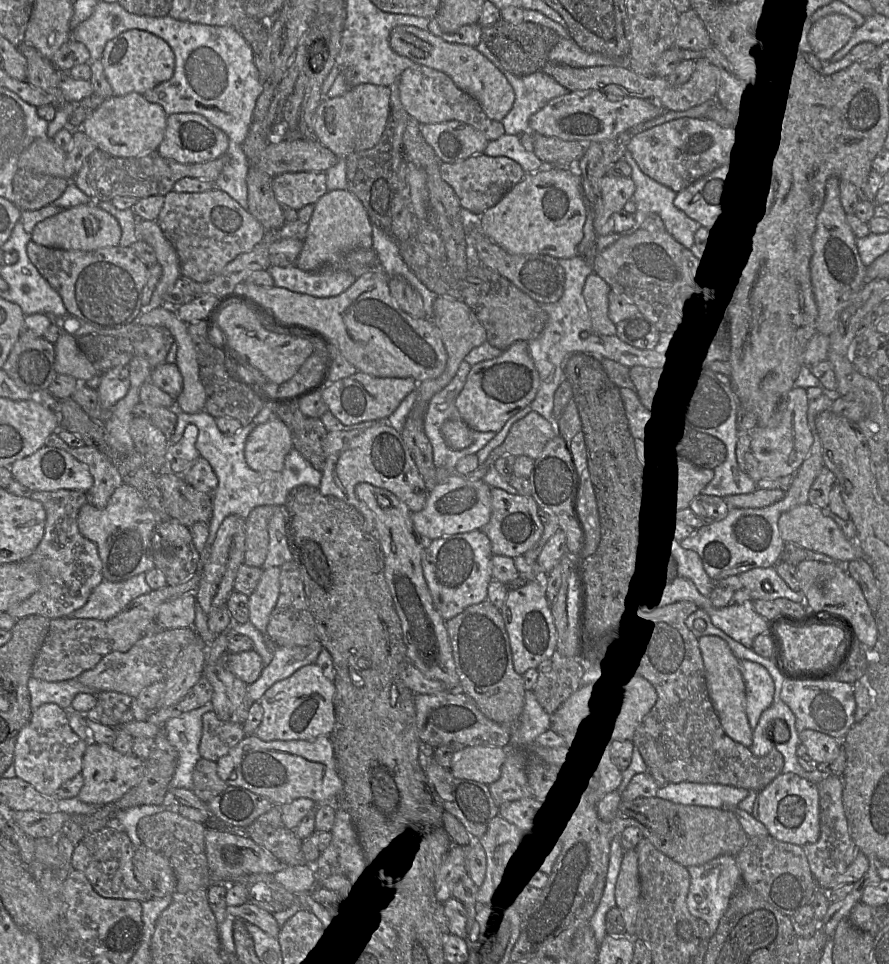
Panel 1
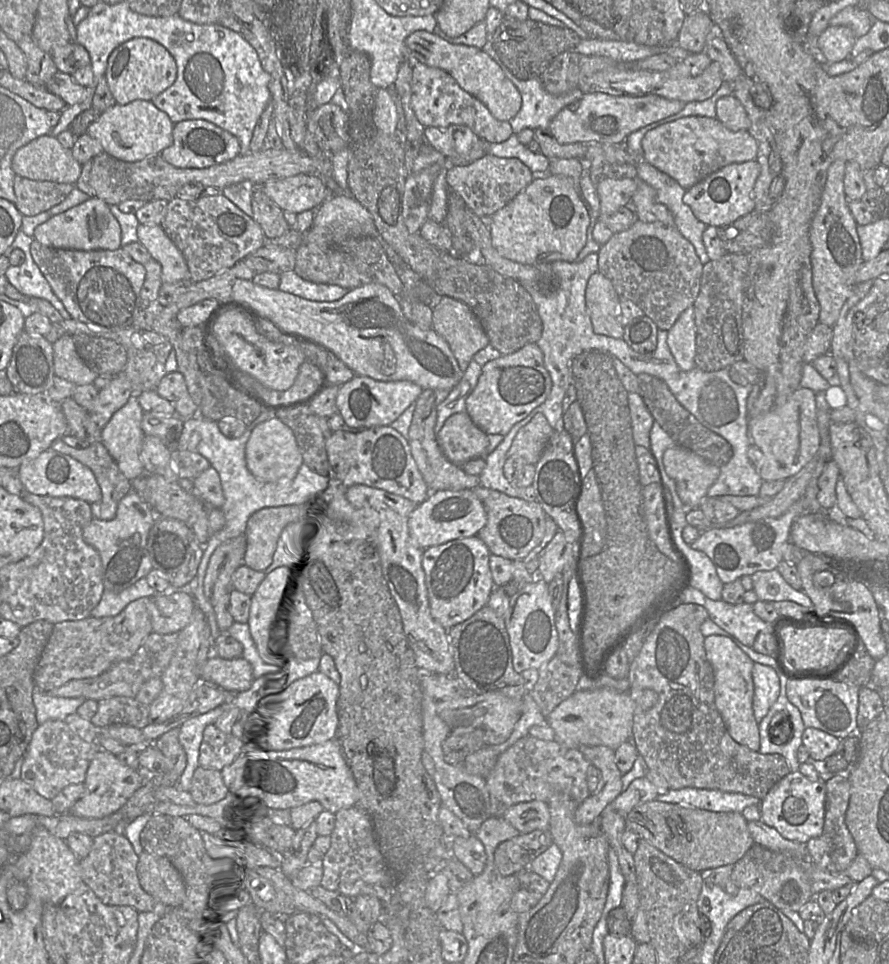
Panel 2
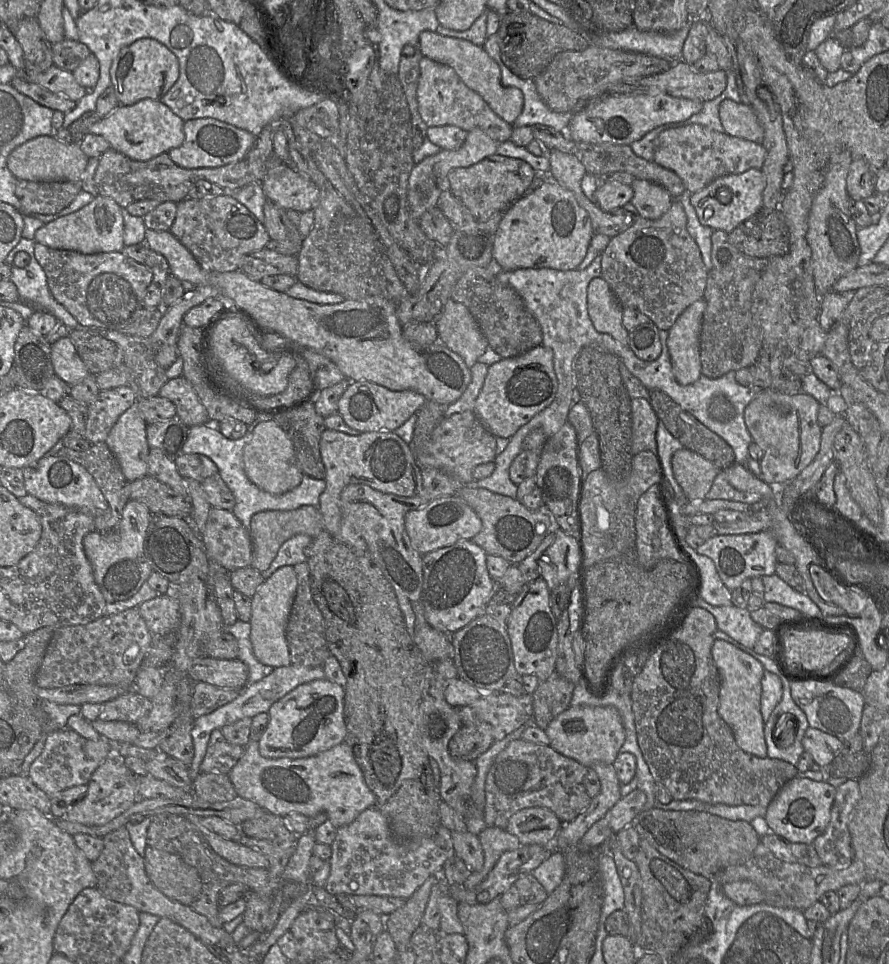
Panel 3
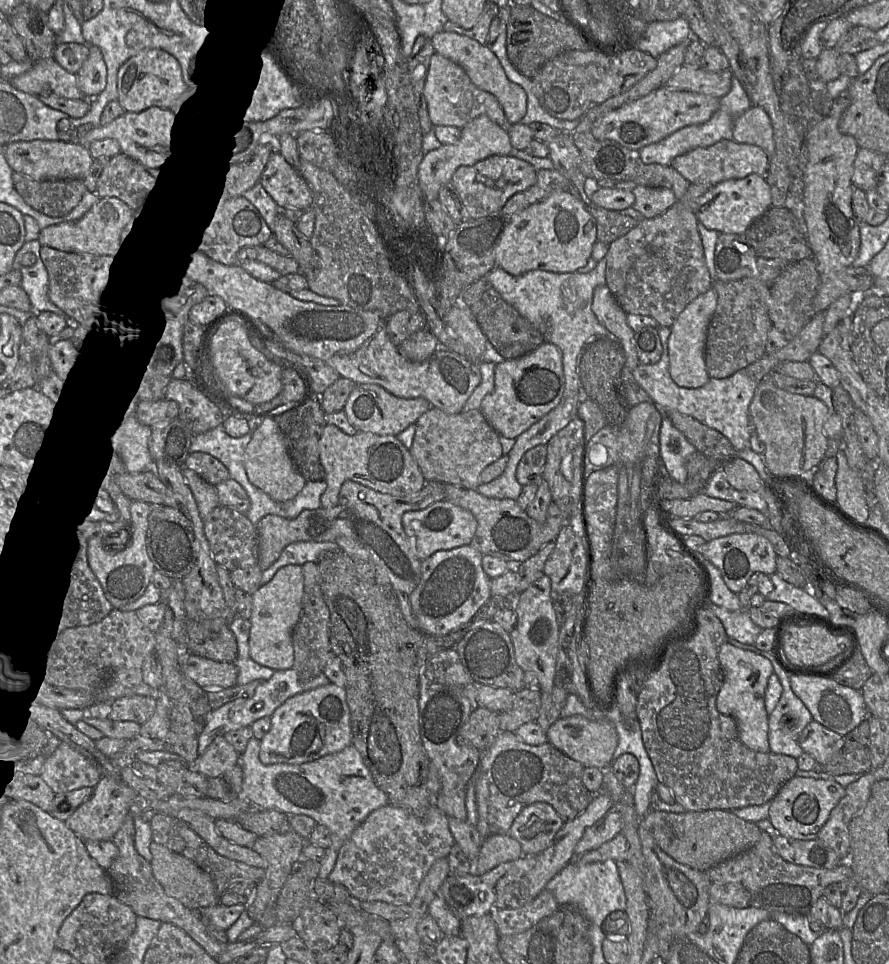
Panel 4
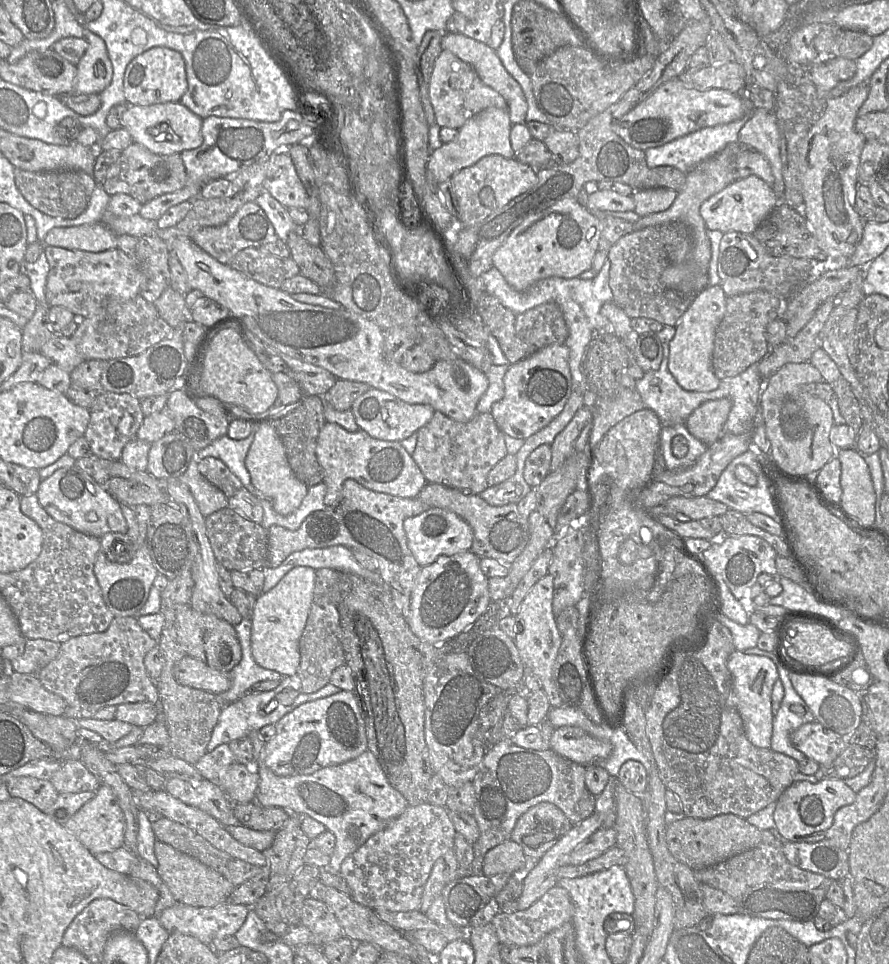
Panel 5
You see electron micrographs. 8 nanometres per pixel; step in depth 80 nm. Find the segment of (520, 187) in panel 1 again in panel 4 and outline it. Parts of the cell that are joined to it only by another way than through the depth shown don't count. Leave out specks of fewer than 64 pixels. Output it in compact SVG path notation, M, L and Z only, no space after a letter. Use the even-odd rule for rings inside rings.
M568 191L552 193L515 214L495 249L496 267L513 276L531 270L572 273L584 267L597 241L595 219Z

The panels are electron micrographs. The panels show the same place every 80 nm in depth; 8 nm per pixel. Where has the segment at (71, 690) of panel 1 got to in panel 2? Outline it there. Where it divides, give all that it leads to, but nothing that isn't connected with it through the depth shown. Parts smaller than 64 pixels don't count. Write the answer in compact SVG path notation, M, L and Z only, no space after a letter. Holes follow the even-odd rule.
M38 688L33 691L33 704L37 723L40 725L47 720L62 720L77 712L84 698L63 698L49 695Z

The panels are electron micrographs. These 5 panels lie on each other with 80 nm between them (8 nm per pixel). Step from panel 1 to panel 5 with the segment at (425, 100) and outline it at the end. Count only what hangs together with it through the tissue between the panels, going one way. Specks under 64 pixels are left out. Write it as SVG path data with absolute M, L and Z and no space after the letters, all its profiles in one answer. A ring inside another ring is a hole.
M442 51L436 59L429 83L429 98L434 109L436 124L457 130L488 107L508 110L504 97L487 86L471 65L450 51Z

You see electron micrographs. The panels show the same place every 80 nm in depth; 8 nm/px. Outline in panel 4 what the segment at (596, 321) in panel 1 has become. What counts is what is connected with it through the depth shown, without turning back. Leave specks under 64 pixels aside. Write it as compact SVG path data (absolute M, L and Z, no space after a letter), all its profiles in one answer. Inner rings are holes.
M607 285L594 289L592 311L599 323L620 342L625 353L625 366L632 372L640 364L633 344L635 332L628 326L627 314L619 306Z

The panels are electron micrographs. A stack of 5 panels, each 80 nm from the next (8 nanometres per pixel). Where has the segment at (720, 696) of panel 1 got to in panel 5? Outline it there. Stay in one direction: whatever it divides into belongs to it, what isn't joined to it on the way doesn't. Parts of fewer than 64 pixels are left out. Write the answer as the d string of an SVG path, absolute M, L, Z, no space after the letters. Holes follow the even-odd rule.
M735 650L728 658L727 667L732 678L731 691L727 705L734 707L740 714L747 739L756 747L771 748L774 714L771 707L771 692L774 683L779 679L777 665L768 657L746 654Z

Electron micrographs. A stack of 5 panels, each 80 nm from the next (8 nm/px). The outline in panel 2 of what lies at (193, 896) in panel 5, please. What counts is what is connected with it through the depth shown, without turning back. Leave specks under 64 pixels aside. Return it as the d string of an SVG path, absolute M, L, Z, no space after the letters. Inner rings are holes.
M143 850L138 855L141 887L166 907L180 906L186 897L185 883L170 860Z

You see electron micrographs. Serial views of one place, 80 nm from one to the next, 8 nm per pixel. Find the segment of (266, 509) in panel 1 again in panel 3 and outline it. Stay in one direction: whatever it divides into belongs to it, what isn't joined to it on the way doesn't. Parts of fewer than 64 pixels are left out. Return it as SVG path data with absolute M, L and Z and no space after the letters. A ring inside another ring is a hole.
M304 505L288 511L267 510L254 514L249 527L253 544L251 567L262 573L270 567L285 541L298 534L314 538L324 530L326 528L321 512L317 507L311 505Z

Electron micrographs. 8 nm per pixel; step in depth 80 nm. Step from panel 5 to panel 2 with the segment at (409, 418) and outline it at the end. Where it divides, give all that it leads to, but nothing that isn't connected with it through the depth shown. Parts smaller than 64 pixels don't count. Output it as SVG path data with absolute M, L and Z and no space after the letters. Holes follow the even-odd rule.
M367 376L354 377L339 386L336 397L337 413L345 424L352 428L390 426L412 403L415 403L422 388L411 381L378 381Z

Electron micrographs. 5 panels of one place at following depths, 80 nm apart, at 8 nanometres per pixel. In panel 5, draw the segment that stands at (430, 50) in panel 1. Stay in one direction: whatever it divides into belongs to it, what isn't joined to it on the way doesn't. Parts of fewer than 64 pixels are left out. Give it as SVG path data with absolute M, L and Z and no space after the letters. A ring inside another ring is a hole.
M445 33L441 39L443 51L450 51L462 61L471 65L480 79L490 88L497 91L507 102L511 123L524 124L527 114L527 102L520 84L508 73L496 51L477 40L457 33Z

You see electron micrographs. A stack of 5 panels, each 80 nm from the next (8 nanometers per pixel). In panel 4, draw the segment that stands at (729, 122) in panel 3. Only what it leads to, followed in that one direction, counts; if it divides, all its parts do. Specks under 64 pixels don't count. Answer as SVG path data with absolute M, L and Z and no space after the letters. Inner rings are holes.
M752 105L733 121L733 141L763 149L770 158L775 153L773 127L767 112Z

